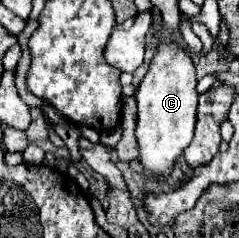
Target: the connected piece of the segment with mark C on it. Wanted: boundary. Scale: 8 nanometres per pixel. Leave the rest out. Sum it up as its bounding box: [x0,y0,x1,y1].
[136,41,196,175]

